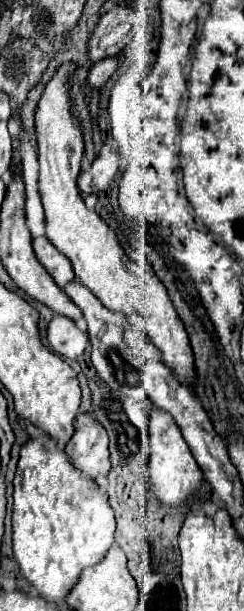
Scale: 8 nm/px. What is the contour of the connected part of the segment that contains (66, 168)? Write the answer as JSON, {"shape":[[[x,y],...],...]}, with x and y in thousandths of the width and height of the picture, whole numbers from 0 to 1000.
{"shape":[[[262,103],[230,123],[189,136],[172,162],[148,175],[148,227],[156,227],[156,267],[164,267],[164,326],[180,339],[189,385],[221,404],[262,414],[311,447],[311,457],[336,460],[451,509],[557,509],[590,519],[590,535],[607,555],[648,568],[664,588],[713,610],[730,610],[754,630],[795,624],[795,584],[770,561],[762,538],[680,480],[664,460],[631,444],[574,440],[541,430],[475,381],[434,368],[434,362],[344,336],[344,326],[311,306],[311,290],[328,283],[328,267],[344,254],[344,224],[328,211],[328,195],[295,182],[295,162],[279,152],[279,129],[320,110],[303,103]]]}

